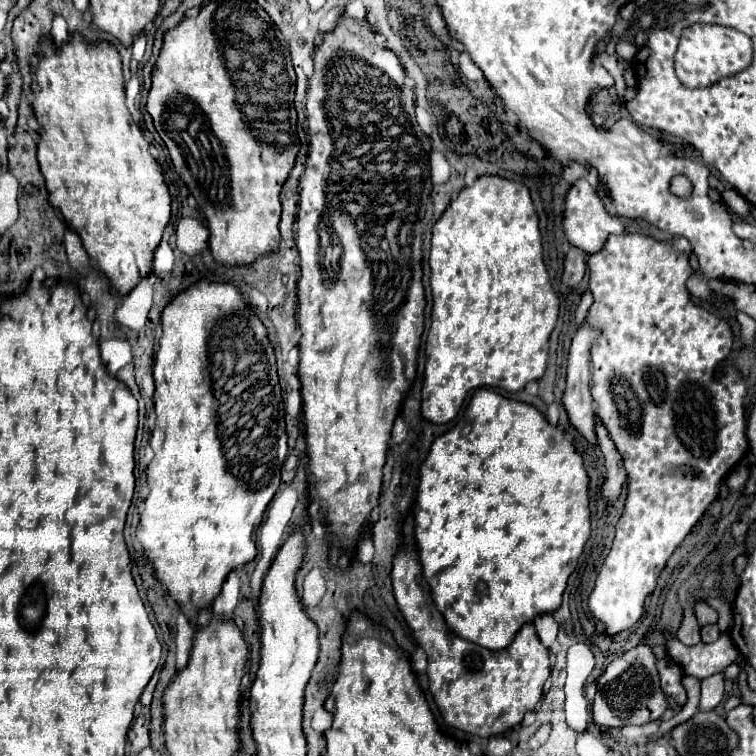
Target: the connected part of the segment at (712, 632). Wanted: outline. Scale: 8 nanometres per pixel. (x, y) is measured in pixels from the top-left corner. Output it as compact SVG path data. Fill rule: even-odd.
M707 624L701 628L701 638L705 643L711 643L718 640L720 630L717 624Z

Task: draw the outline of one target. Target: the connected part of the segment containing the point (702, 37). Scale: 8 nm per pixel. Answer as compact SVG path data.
M693 24L683 30L674 56L677 78L689 88L705 88L725 76L733 76L751 64L753 48L749 36L717 24Z

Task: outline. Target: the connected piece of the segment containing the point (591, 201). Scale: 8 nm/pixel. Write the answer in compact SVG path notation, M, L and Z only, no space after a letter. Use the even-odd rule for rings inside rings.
M577 180L569 194L567 194L567 204L565 204L565 220L563 220L563 226L565 226L565 234L567 234L567 240L581 248L583 252L587 254L595 254L603 248L605 240L611 236L611 234L625 234L627 228L625 224L621 222L619 216L613 216L607 212L599 192L595 186L591 186L587 180Z

